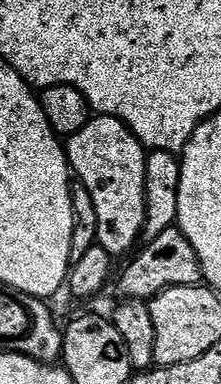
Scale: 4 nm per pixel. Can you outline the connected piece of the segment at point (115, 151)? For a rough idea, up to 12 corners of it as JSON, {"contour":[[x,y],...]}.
{"contour":[[116,117],[67,138],[98,211],[98,244],[144,231],[144,146]]}

